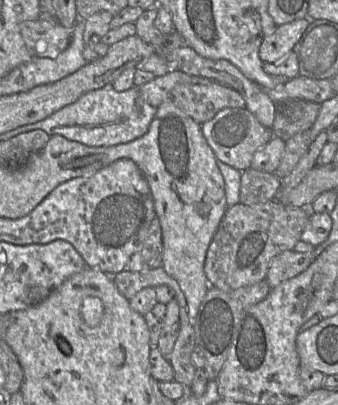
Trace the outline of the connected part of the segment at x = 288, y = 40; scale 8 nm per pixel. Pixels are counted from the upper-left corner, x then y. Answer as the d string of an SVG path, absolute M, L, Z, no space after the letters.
M310 19L295 20L280 26L264 38L259 49L262 62L275 63L290 52L310 24Z

